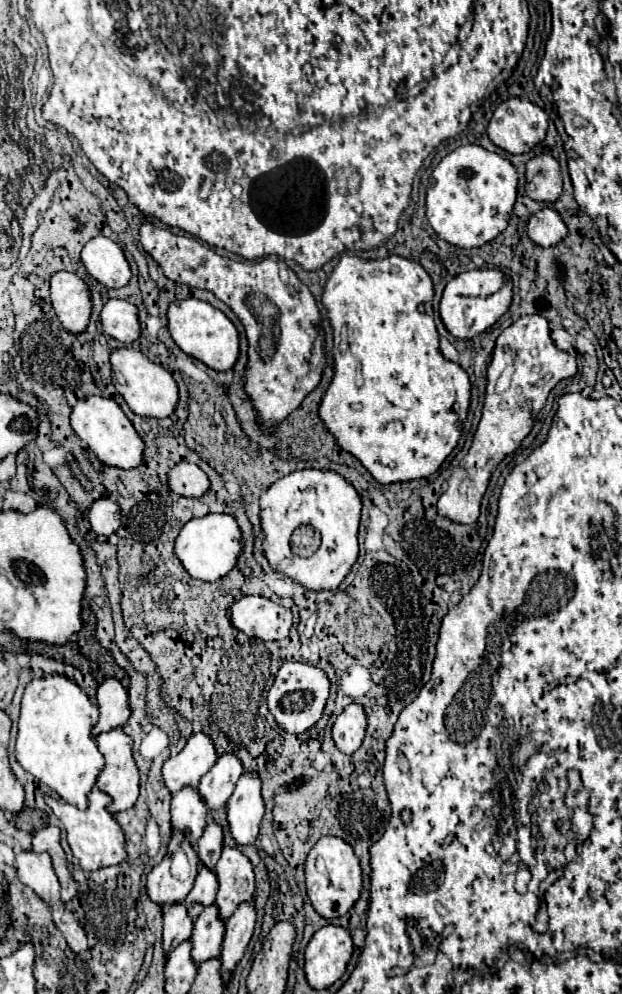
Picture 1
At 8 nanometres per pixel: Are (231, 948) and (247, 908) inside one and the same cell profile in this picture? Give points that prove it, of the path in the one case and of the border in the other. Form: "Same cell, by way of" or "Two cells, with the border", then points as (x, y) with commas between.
Same cell, by way of (238, 928)

